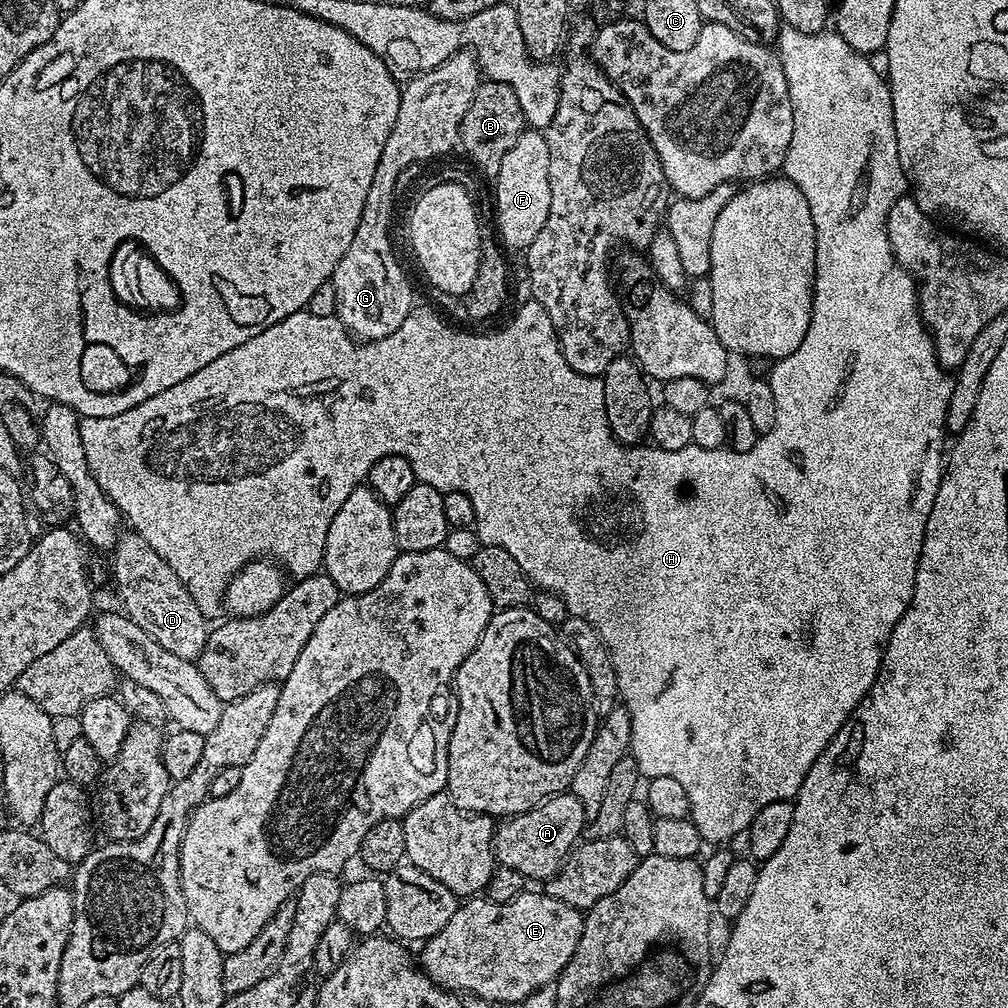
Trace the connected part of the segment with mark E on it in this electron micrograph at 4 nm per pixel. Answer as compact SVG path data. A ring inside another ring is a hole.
M525 890L510 902L501 904L493 904L484 898L468 898L457 906L454 918L450 918L438 934L423 941L424 953L418 960L427 976L449 992L477 996L493 1005L516 1006L540 988L549 987L559 977L578 946L578 938L582 938L584 917L581 909L558 902L558 898L549 896L544 890Z

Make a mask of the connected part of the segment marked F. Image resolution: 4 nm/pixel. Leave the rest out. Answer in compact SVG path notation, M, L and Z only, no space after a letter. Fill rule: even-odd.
M525 130L518 142L506 150L506 158L502 158L502 166L494 177L494 184L495 231L505 249L527 250L530 242L538 238L538 230L546 226L546 214L550 214L550 146L547 135L540 130Z

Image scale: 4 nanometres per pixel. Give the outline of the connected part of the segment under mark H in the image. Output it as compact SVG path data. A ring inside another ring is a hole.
M784 26L781 27L780 35L776 37L774 44L784 67L784 81L788 84L788 97L792 103L794 122L796 123L782 172L787 179L794 182L794 186L798 186L798 190L802 190L802 198L806 198L806 202L812 204L810 218L814 218L814 230L816 231L816 281L812 283L812 313L810 314L810 326L806 326L806 338L802 338L802 342L798 342L798 350L794 350L794 354L786 354L782 359L773 363L772 374L767 379L768 385L774 390L774 406L776 407L776 417L771 430L763 433L757 439L756 445L748 452L734 452L727 446L718 450L702 450L702 446L693 443L687 444L682 450L662 450L655 446L644 448L645 446L629 446L620 443L610 430L606 418L603 379L598 376L578 374L572 369L570 362L566 362L566 358L562 354L556 331L550 322L550 314L546 314L543 306L531 298L525 299L525 304L517 310L516 317L509 322L508 328L502 329L501 332L488 332L485 336L475 336L472 332L459 332L458 329L443 324L432 312L413 310L406 318L406 322L402 322L402 326L398 326L398 330L394 330L394 334L381 340L357 342L337 315L330 318L318 318L306 310L295 312L290 314L290 318L286 318L274 326L261 328L258 334L254 334L254 338L250 338L250 342L242 342L242 346L234 346L234 350L222 354L222 358L214 358L214 362L210 362L210 366L202 366L202 370L198 370L198 374L190 374L190 378L170 386L170 390L162 390L162 394L154 394L154 398L146 398L146 402L138 402L138 406L134 406L130 410L122 410L122 414L110 414L110 418L84 416L80 421L82 450L86 450L86 462L94 474L98 486L102 486L104 493L115 502L120 513L126 517L127 523L129 520L132 523L129 525L139 532L142 538L146 538L146 542L150 542L150 546L154 546L154 551L165 560L170 566L170 570L174 570L174 574L178 574L178 578L182 578L182 586L186 586L186 590L190 590L194 602L198 602L198 610L202 610L204 617L213 618L212 616L222 612L224 592L227 590L228 584L236 577L237 572L241 568L245 568L252 560L271 558L283 567L289 577L296 580L304 580L308 576L317 575L324 562L326 530L330 530L330 522L334 522L334 514L338 514L342 502L346 502L346 498L350 498L352 491L367 481L370 466L374 466L374 462L378 462L378 458L386 458L386 454L398 454L409 460L414 466L414 474L419 483L434 486L434 490L442 493L461 492L466 494L466 498L470 498L476 511L474 531L477 541L480 544L502 546L502 550L507 550L513 556L514 562L518 562L518 566L522 566L522 570L537 589L552 592L558 596L562 602L566 602L571 615L586 618L586 622L590 622L594 626L594 630L598 630L598 634L602 638L602 642L606 642L606 646L610 650L610 658L614 662L614 674L618 678L618 690L620 691L619 703L630 714L630 722L633 724L630 754L636 759L641 777L648 780L675 778L686 789L686 798L690 798L690 818L694 822L694 826L698 826L698 834L702 834L705 842L712 841L713 836L719 836L722 840L732 840L735 836L743 837L747 833L748 825L754 818L754 814L758 810L762 810L762 806L779 800L795 801L810 766L814 766L814 762L820 757L822 750L826 750L826 746L835 738L838 730L842 730L845 719L859 706L862 698L870 690L870 686L876 681L884 651L890 642L890 634L894 630L894 626L898 626L898 618L902 618L902 614L912 601L916 571L922 554L922 542L926 534L925 517L930 514L930 510L934 506L940 477L943 476L946 467L946 444L944 448L944 436L946 437L948 426L946 410L950 406L953 377L945 371L940 360L936 357L936 341L928 333L928 329L924 326L924 320L920 316L918 281L912 273L904 269L903 264L896 261L888 237L888 211L892 209L896 200L905 195L906 177L898 162L898 142L894 138L892 91L888 89L887 79L874 74L867 55L853 50L835 30L802 34L802 30L794 30Z

